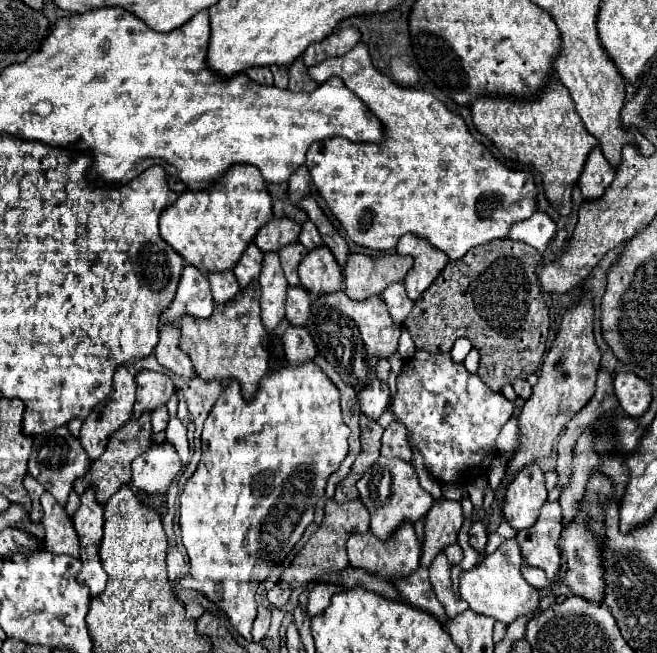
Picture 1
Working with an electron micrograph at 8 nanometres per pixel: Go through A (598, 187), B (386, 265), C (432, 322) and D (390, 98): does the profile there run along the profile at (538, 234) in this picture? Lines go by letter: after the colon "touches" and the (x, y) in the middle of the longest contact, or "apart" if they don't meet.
A: apart
B: apart
C: touches (525, 243)
D: touches (519, 221)

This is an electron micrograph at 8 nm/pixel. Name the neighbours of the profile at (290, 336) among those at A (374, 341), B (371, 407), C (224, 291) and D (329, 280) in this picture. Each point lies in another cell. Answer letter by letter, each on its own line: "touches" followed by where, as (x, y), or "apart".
A: touches (312, 338)
B: apart
C: apart
D: apart

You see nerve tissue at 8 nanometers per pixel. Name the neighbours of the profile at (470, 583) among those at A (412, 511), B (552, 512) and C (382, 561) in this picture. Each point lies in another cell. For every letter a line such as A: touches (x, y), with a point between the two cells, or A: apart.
A: apart
B: touches (520, 548)
C: apart

